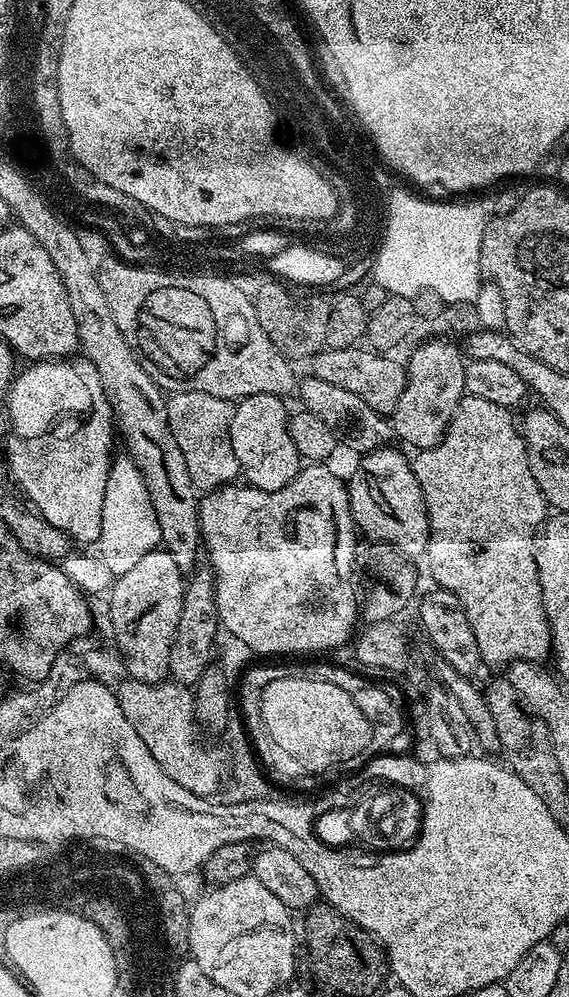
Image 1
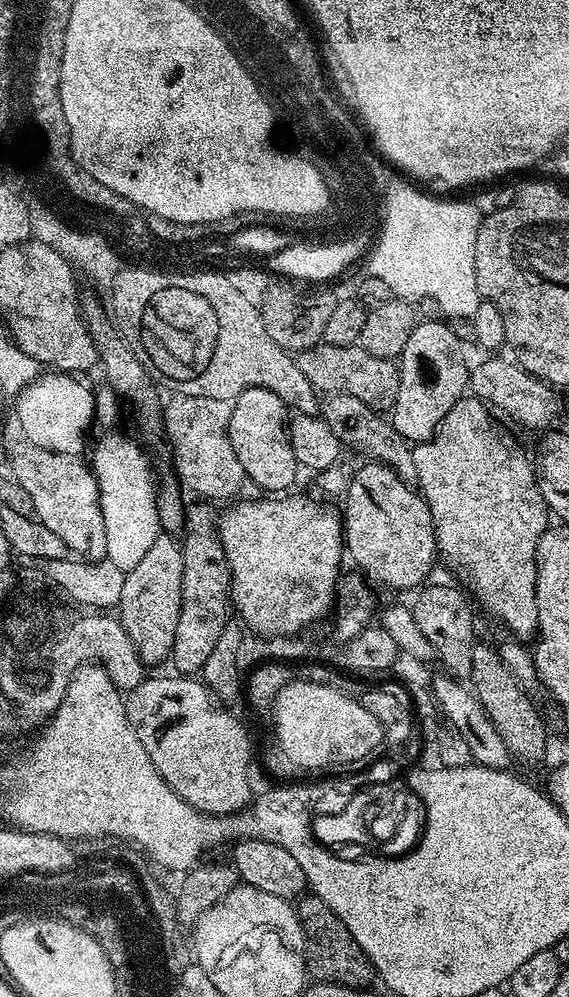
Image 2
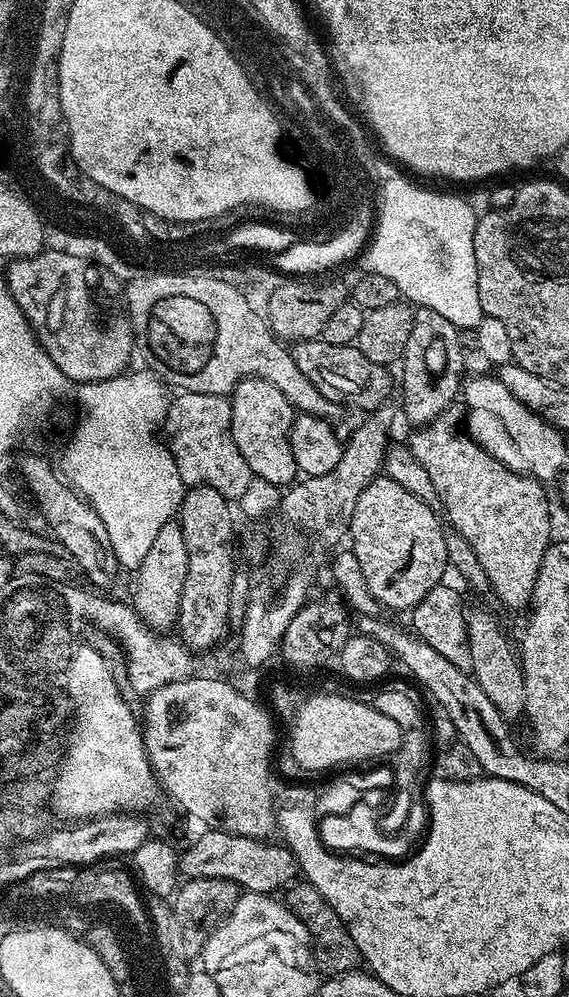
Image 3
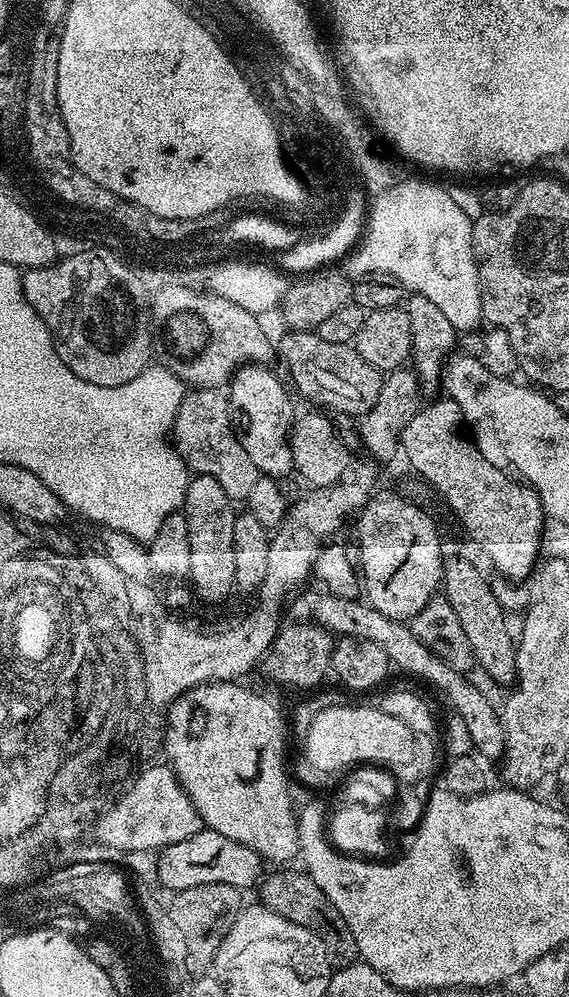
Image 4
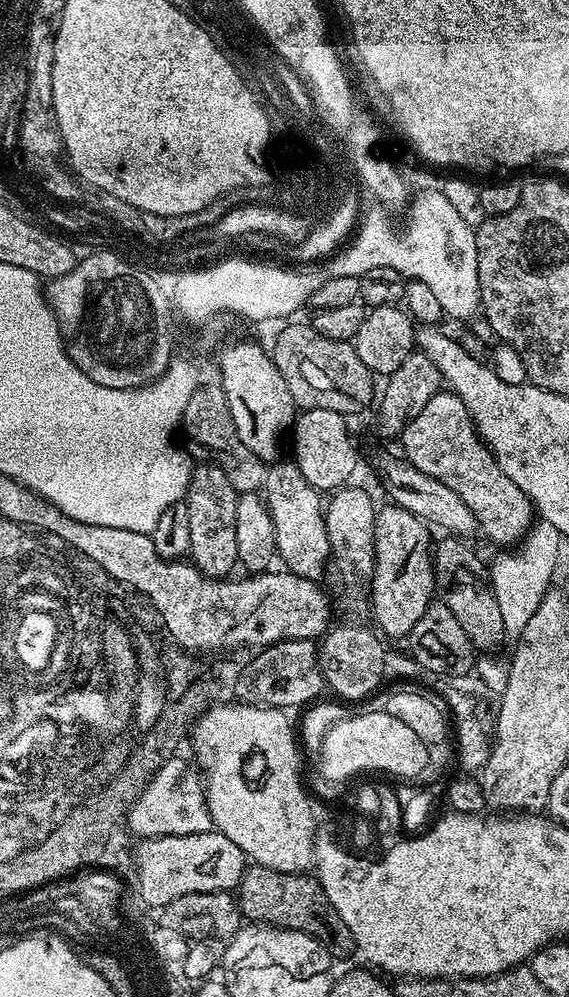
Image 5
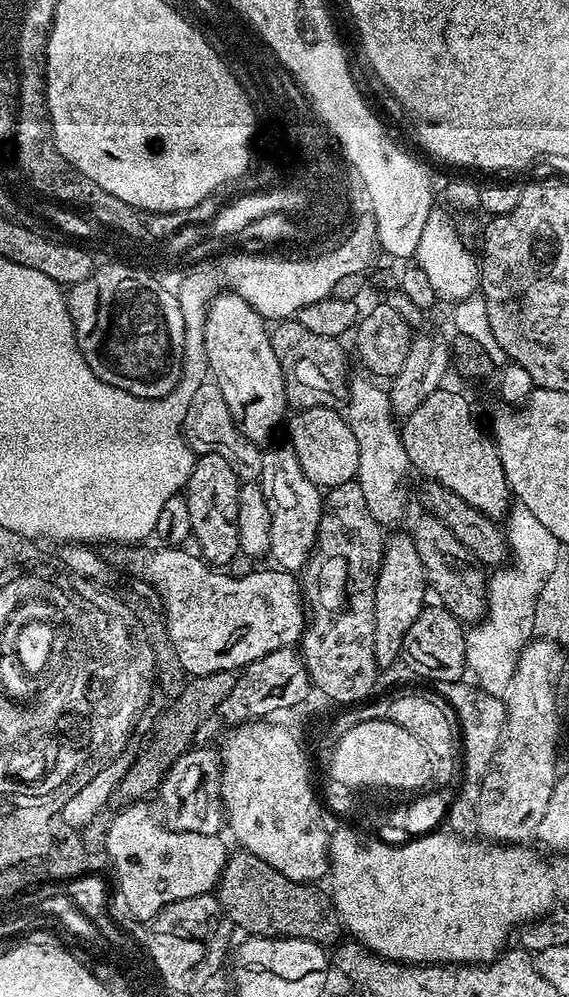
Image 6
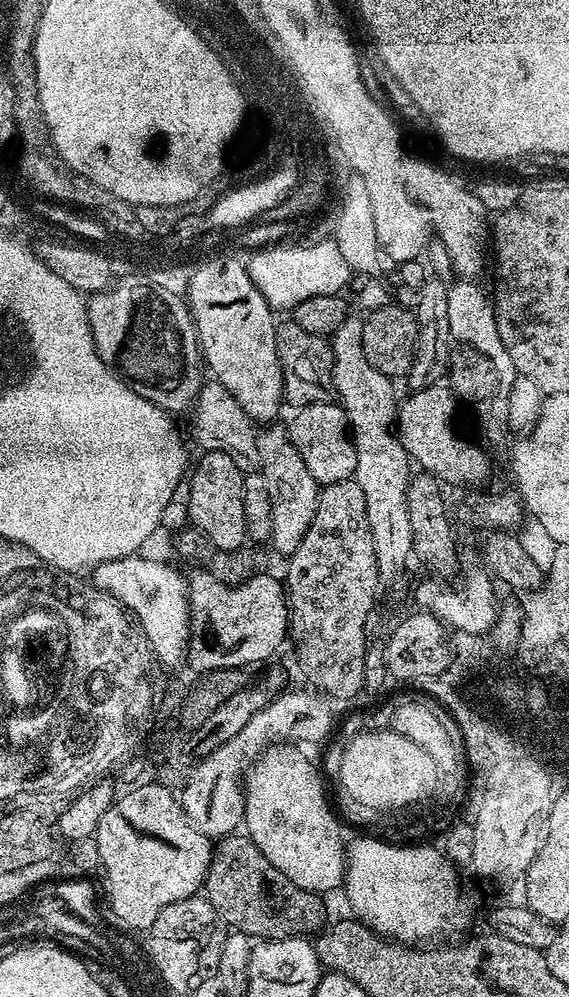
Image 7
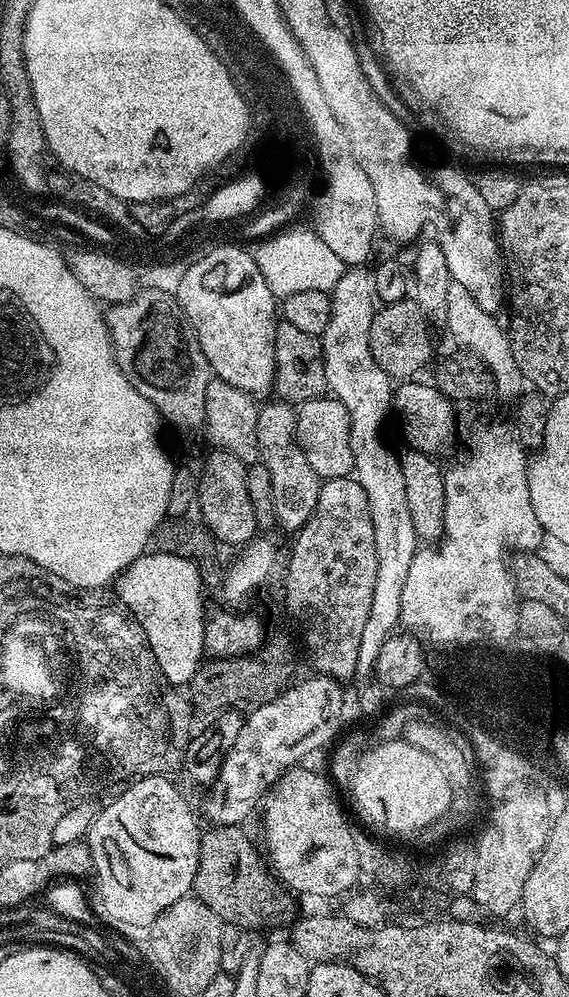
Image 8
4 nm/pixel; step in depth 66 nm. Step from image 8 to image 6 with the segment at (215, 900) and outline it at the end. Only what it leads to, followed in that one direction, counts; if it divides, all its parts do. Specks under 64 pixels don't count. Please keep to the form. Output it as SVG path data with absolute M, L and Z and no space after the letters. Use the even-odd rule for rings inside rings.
M237 851L229 855L214 895L239 931L241 928L244 934L254 936L302 938L325 946L335 945L341 939L340 915L325 889L323 892L315 883L291 881L254 854Z

